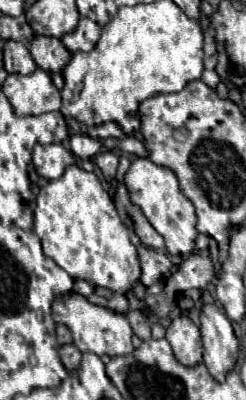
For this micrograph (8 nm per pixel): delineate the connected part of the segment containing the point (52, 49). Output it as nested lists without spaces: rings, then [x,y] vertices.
[[[35,36],[29,50],[37,66],[45,72],[61,72],[71,58],[71,52],[63,46],[63,42],[51,36]]]

